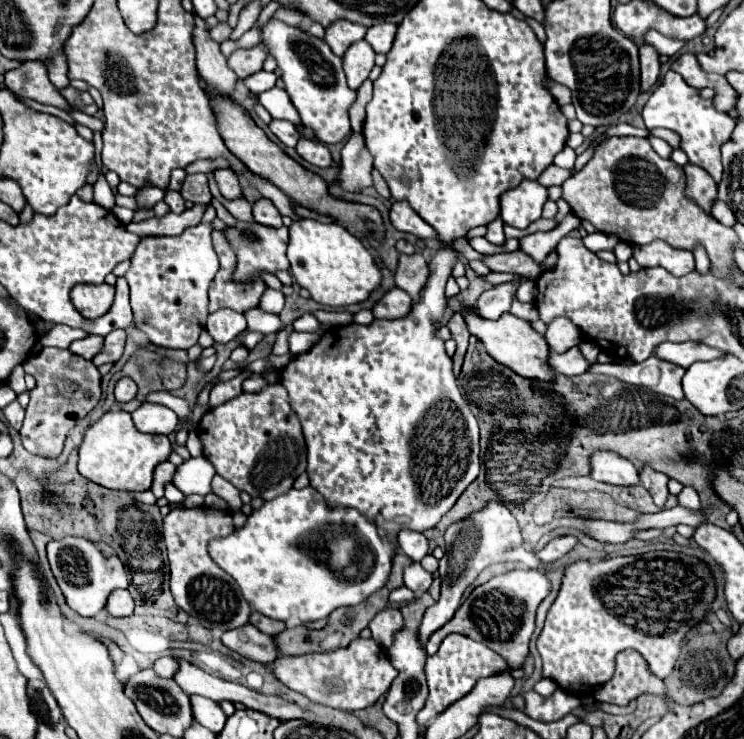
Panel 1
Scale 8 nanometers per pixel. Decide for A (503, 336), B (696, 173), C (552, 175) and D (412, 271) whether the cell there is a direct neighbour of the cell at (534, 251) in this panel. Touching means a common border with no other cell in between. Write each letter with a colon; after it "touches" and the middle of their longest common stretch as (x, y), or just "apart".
A: apart
B: apart
C: apart
D: apart

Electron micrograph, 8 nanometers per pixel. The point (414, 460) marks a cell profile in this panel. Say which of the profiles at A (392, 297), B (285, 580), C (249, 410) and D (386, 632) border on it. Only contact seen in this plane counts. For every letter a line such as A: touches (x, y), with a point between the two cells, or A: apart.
A: touches (397, 317)
B: touches (354, 509)
C: touches (297, 422)
D: apart

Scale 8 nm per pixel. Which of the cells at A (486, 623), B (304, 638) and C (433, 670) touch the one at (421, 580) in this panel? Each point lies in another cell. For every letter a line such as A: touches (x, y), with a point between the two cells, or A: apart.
A: apart
B: touches (403, 572)
C: apart

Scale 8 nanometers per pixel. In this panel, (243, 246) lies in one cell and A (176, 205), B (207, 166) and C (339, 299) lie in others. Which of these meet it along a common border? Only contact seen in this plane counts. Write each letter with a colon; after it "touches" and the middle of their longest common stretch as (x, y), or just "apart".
A: apart
B: apart
C: touches (286, 249)

